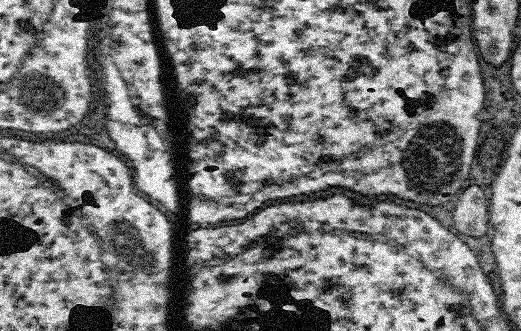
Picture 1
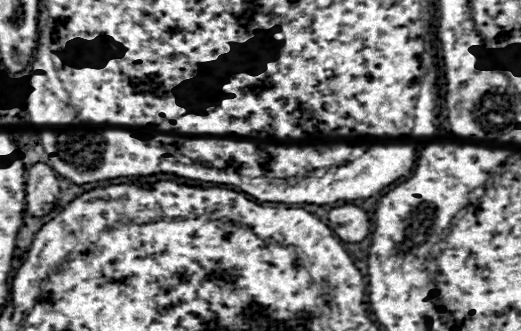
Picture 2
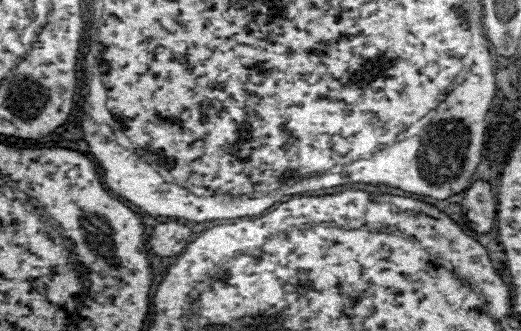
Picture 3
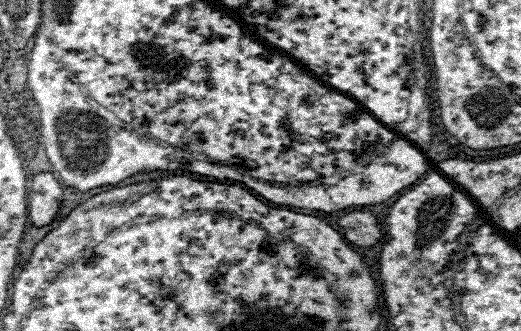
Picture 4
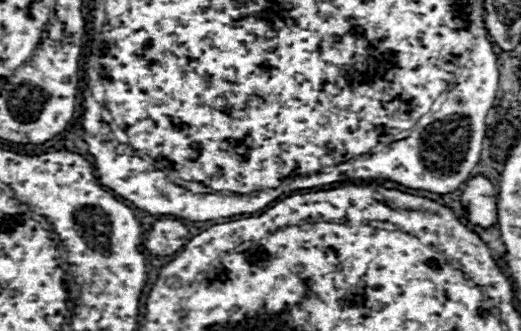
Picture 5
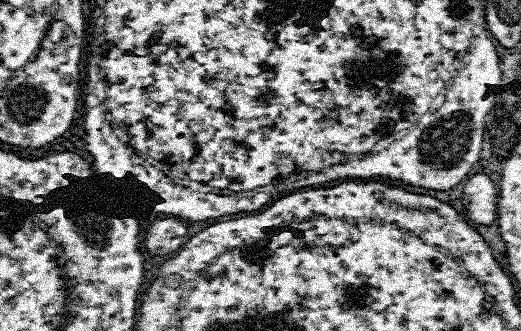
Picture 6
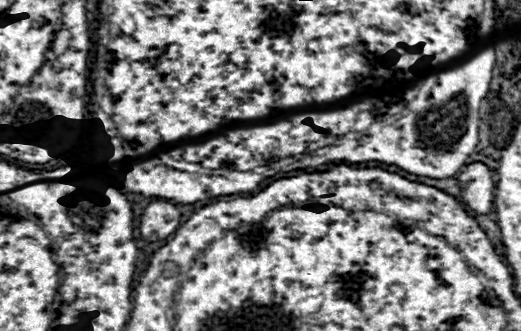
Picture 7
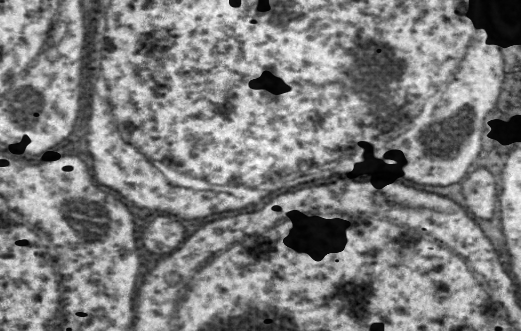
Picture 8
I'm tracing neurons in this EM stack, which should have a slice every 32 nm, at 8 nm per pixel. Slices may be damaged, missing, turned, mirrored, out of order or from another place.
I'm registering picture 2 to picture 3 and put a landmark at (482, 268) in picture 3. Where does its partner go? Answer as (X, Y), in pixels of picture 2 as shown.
(38, 253)

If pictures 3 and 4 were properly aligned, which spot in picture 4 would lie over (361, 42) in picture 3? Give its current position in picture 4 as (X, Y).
(167, 31)

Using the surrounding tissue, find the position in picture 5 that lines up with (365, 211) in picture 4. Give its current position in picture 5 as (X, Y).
(163, 221)

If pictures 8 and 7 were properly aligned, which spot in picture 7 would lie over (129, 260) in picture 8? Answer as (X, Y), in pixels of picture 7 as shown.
(125, 248)

